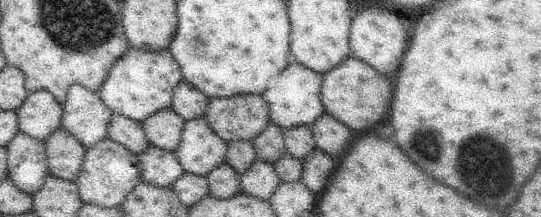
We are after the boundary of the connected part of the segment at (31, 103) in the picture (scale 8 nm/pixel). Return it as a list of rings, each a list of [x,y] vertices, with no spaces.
[[[41,88],[29,92],[16,113],[18,130],[35,140],[45,142],[57,128],[61,127],[63,107],[51,92]]]

